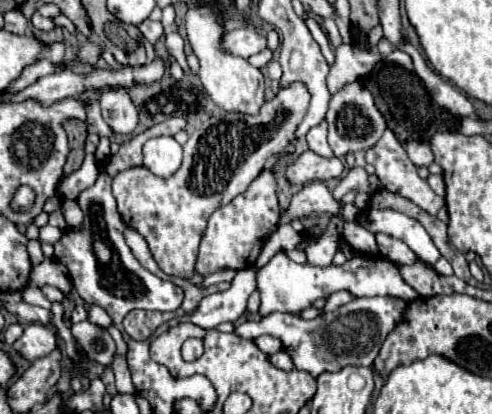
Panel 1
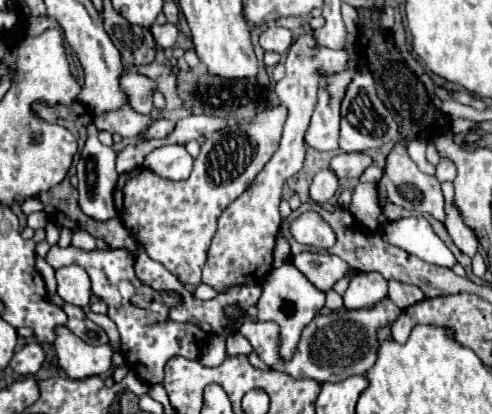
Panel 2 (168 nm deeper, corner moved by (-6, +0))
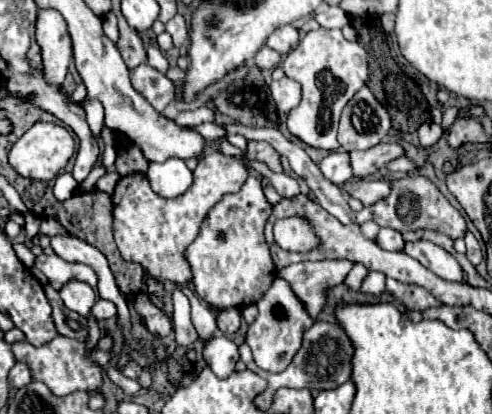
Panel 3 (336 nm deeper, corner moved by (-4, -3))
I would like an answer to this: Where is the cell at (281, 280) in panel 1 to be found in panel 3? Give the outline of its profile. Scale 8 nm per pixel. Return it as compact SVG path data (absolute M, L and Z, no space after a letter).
M280 276L274 278L272 286L256 302L256 306L258 306L258 318L250 324L246 342L250 342L254 360L262 370L282 372L292 362L294 354L298 352L298 346L302 344L302 336L314 324L314 318L308 314L306 306L294 294L290 284Z

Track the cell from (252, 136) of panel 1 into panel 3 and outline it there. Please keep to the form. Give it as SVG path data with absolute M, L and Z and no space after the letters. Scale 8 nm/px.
M248 142L242 156L228 156L222 150L204 154L194 170L194 184L176 198L164 198L150 188L144 174L122 176L112 194L114 204L114 240L126 262L138 262L142 268L160 280L186 286L192 282L186 248L198 238L200 226L224 194L234 194L248 178L248 160L264 162L272 172L282 172L278 152L266 142Z

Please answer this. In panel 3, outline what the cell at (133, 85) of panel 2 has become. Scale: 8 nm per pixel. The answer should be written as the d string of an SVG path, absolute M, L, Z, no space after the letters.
M148 64L134 68L130 72L130 78L132 78L132 86L146 98L146 102L154 110L162 112L174 100L176 94L174 84L164 74L150 68Z

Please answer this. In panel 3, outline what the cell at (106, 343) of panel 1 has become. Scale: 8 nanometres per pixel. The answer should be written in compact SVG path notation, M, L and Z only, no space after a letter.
M50 284L44 286L44 292L48 296L48 302L52 306L52 316L54 316L54 324L58 334L68 336L68 338L76 338L80 342L88 342L88 318L68 310L58 294L58 290L54 290Z

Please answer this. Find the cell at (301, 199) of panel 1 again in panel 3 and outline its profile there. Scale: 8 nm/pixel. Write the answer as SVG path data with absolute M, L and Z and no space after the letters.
M342 150L330 152L322 162L320 162L320 170L324 174L326 180L330 180L336 186L342 186L344 182L348 182L352 178L350 174L350 162L348 162L348 154Z

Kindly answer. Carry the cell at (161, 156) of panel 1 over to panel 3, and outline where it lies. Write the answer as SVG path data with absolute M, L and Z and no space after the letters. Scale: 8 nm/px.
M168 158L166 162L150 162L146 172L150 186L164 198L184 194L192 184L192 170L182 158Z

